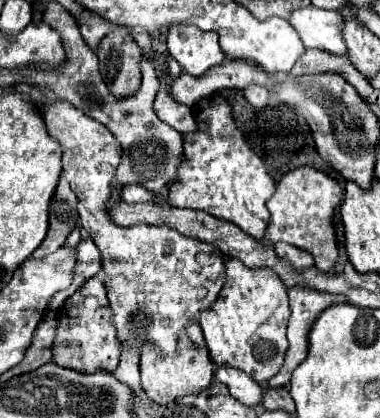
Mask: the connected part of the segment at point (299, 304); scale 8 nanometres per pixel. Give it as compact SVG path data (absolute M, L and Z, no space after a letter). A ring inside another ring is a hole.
M295 286L289 290L289 306L291 306L291 318L287 326L287 338L289 338L289 350L285 354L285 364L269 380L269 386L285 386L291 378L291 372L307 358L309 352L309 330L315 322L315 318L333 304L345 304L347 296L341 294L329 294L319 292L309 286Z

